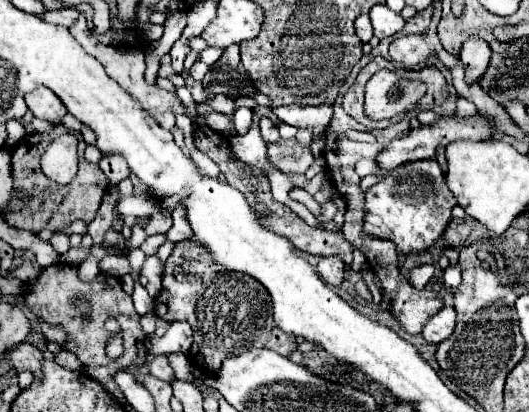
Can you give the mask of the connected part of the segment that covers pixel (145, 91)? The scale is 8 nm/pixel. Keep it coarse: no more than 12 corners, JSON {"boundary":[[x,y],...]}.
{"boundary":[[86,18],[70,34],[146,112],[172,112],[192,130],[176,94],[144,80],[144,52],[96,42]]}

